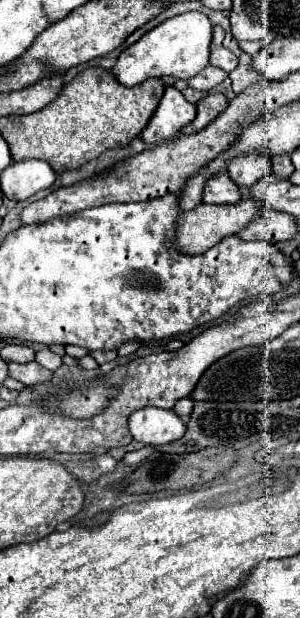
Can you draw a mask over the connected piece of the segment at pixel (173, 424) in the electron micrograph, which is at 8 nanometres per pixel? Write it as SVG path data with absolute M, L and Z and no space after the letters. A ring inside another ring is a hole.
M145 407L129 417L129 431L143 445L165 445L185 433L185 423L173 409Z

